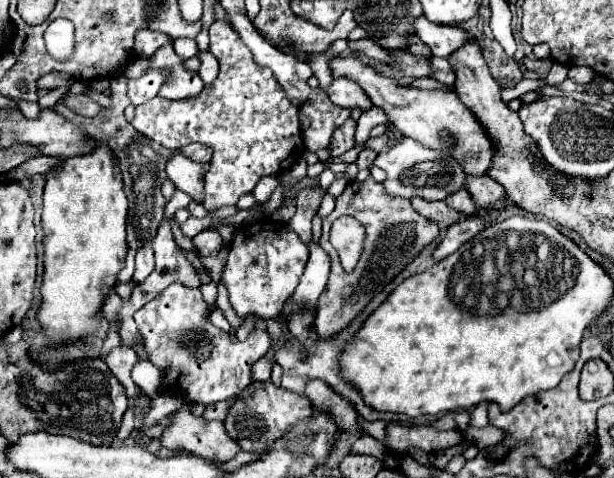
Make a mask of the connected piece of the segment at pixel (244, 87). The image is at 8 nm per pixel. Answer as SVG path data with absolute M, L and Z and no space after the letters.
M215 21L209 27L209 51L219 61L219 75L195 99L171 101L153 97L135 107L131 125L149 139L167 149L185 147L193 141L209 145L213 157L205 173L205 191L201 205L215 211L225 205L235 205L241 195L253 191L257 181L267 175L287 171L303 151L299 111L291 105L279 87L275 75L253 63L251 51L227 21Z

